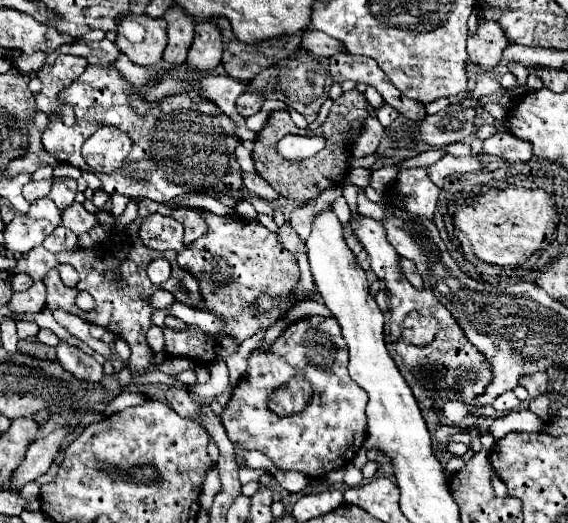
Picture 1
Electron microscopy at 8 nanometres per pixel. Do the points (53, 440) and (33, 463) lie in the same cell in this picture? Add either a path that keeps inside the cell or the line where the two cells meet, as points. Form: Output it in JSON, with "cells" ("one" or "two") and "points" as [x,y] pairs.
{"cells":"one","points":[[47,454]]}

